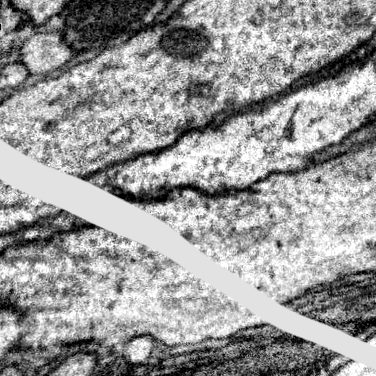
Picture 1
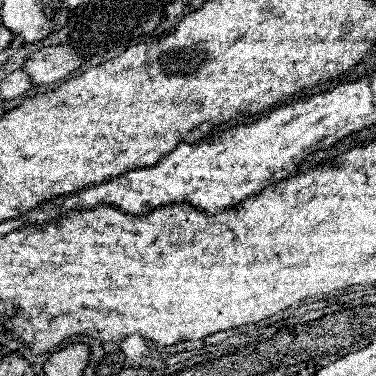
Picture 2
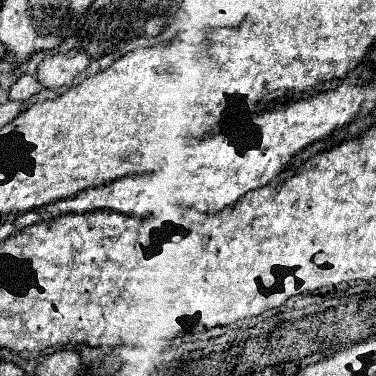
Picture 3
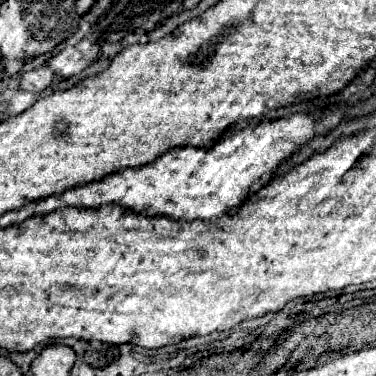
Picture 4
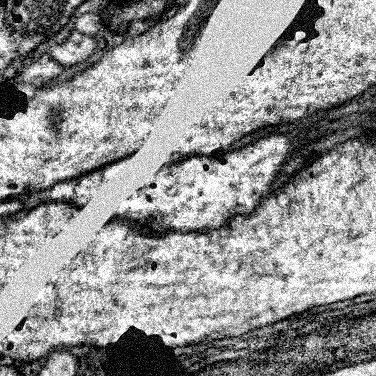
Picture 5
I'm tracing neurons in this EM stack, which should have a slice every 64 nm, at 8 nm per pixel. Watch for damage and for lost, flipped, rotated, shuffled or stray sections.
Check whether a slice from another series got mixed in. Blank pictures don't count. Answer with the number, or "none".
none

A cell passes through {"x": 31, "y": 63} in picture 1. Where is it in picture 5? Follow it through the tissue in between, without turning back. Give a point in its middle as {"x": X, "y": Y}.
{"x": 80, "y": 47}

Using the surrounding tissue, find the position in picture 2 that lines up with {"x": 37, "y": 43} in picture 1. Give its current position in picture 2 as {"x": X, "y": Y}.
{"x": 32, "y": 54}

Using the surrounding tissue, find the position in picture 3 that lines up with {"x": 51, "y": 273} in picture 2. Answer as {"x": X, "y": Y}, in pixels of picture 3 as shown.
{"x": 50, "y": 279}

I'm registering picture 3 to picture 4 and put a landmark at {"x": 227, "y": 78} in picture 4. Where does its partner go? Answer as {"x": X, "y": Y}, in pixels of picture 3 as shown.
{"x": 227, "y": 72}

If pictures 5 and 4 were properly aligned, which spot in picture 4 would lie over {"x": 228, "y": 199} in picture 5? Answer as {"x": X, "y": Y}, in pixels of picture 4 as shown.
{"x": 219, "y": 192}

